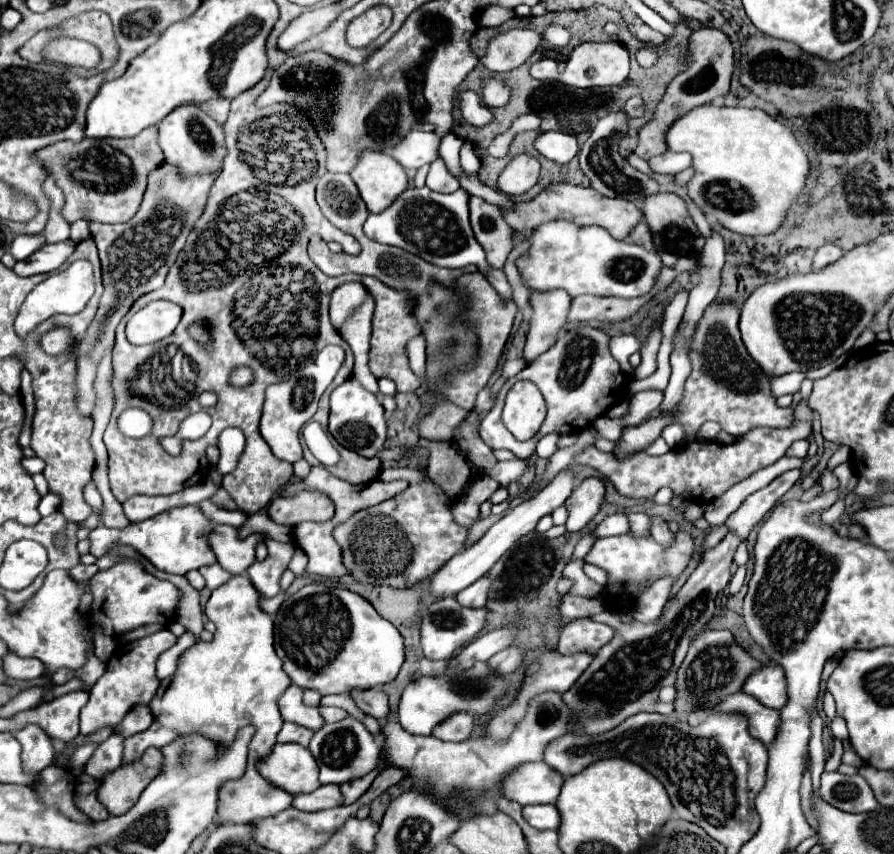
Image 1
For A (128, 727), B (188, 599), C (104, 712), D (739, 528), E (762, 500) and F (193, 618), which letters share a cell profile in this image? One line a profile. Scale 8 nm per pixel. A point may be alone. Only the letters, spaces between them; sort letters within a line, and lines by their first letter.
A
B F
C
D E

